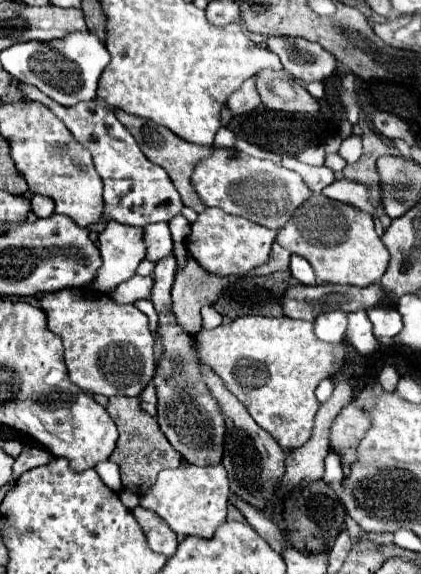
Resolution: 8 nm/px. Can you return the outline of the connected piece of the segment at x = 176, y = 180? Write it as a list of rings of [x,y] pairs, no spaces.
[[[114,109],[114,115],[116,115],[118,121],[130,131],[130,135],[136,139],[136,143],[138,143],[140,149],[142,149],[142,153],[144,153],[152,163],[160,165],[160,167],[168,173],[168,177],[172,179],[172,185],[178,189],[178,193],[180,193],[180,197],[182,197],[182,203],[184,203],[186,207],[194,209],[196,213],[200,213],[202,209],[206,209],[206,207],[202,207],[202,201],[198,199],[198,195],[194,195],[194,189],[190,187],[190,171],[194,169],[194,163],[198,163],[198,159],[206,157],[206,155],[212,151],[212,147],[198,147],[198,145],[194,145],[194,143],[186,143],[184,139],[178,139],[168,127],[162,127],[162,125],[158,125],[158,123],[154,123],[154,121],[148,121],[148,119],[142,119],[142,117],[128,115],[128,113],[122,111],[122,109]]]

